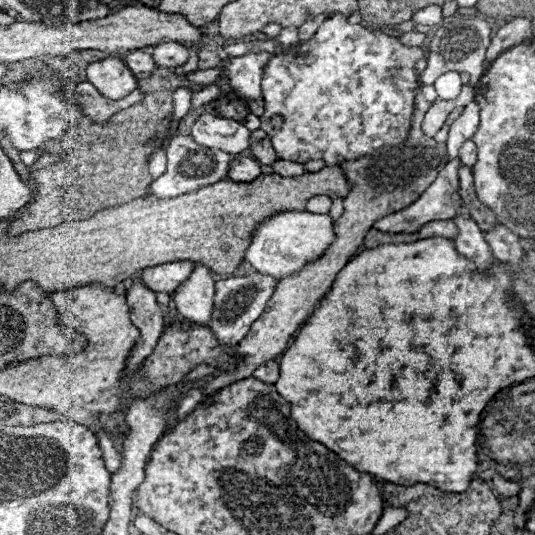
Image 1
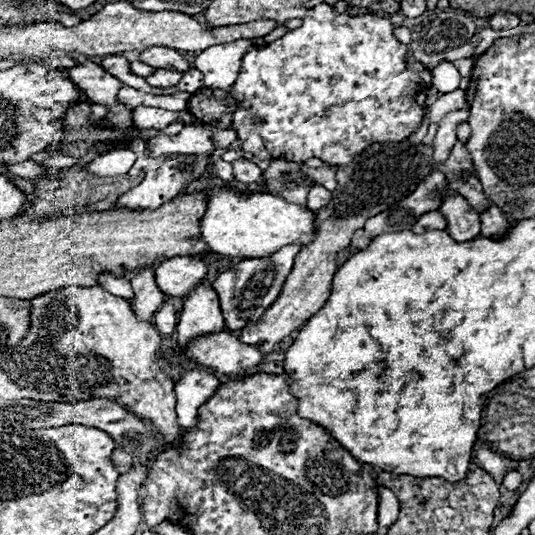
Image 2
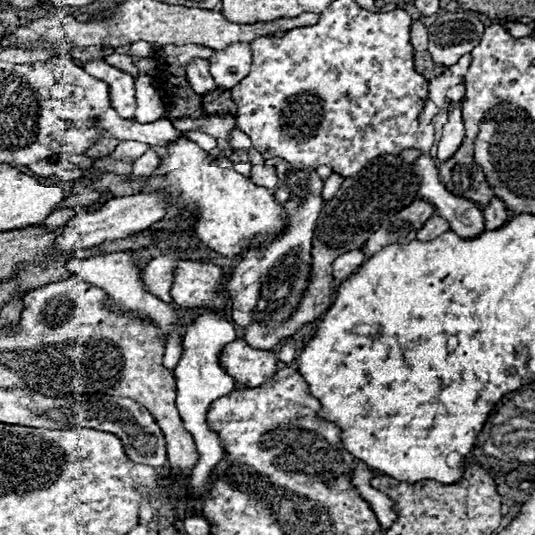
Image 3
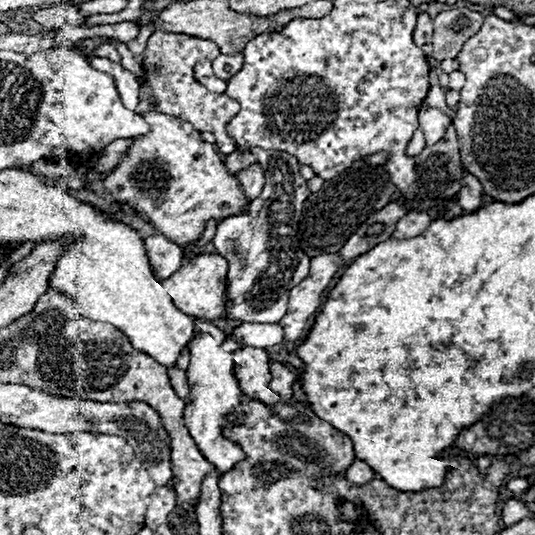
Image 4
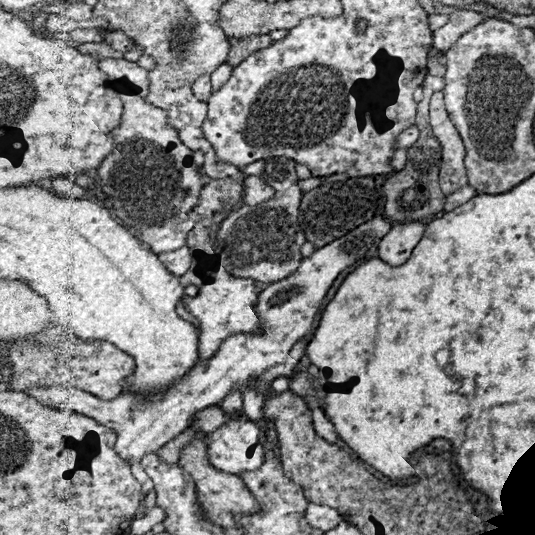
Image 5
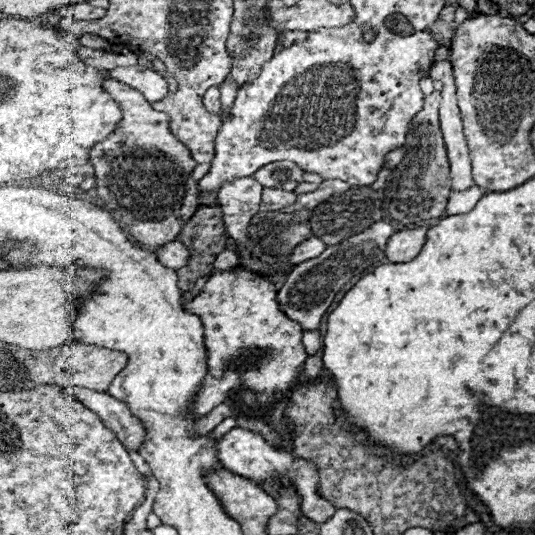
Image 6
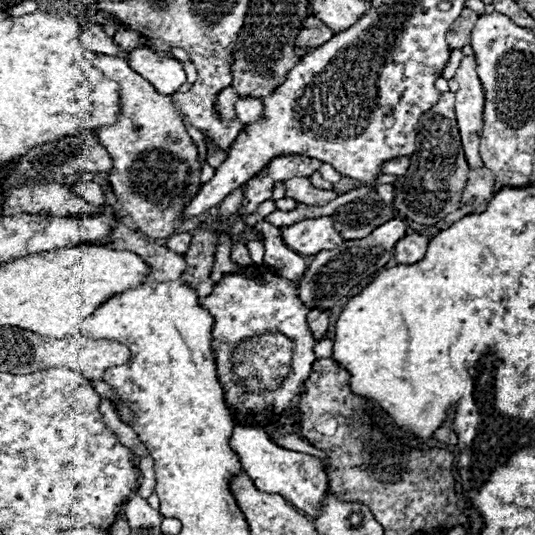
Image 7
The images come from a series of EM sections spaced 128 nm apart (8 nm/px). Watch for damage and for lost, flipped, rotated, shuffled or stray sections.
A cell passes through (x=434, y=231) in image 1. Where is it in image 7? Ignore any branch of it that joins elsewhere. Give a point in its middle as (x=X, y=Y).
(x=411, y=249)

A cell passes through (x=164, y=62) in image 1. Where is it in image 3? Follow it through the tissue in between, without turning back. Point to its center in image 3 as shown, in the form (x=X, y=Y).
(x=198, y=76)

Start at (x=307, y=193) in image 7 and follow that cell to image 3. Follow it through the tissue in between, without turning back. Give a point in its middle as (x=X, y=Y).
(x=265, y=176)

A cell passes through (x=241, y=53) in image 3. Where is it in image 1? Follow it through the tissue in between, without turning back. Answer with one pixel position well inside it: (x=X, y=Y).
(x=246, y=74)

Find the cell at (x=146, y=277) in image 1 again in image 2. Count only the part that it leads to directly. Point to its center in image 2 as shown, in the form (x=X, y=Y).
(x=178, y=276)

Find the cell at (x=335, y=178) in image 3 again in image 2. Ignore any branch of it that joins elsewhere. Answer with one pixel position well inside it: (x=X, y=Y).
(x=318, y=197)

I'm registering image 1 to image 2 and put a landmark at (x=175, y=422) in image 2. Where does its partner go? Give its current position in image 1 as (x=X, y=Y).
(x=172, y=425)

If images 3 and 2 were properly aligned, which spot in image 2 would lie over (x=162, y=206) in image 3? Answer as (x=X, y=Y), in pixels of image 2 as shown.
(x=153, y=205)

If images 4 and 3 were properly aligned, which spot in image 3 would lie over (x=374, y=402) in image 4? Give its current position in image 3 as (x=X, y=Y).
(x=390, y=405)

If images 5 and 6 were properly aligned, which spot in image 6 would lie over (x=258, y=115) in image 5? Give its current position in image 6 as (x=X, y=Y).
(x=267, y=119)

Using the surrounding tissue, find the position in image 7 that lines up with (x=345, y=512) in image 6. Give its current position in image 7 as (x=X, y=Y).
(x=346, y=510)

